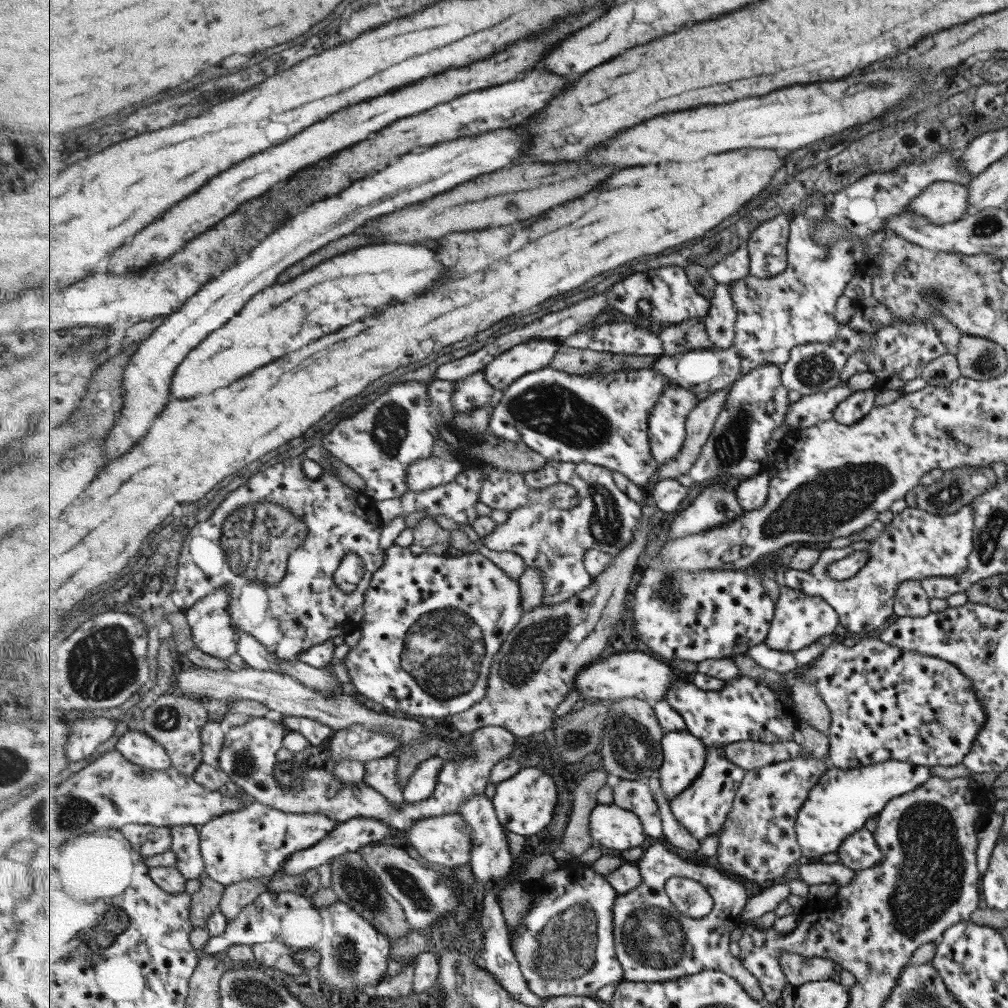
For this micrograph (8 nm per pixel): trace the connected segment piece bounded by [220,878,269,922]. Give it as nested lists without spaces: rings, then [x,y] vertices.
[[[255,878],[241,880],[226,887],[220,910],[229,922],[241,914],[243,908],[250,907],[262,894],[269,890],[264,881]]]

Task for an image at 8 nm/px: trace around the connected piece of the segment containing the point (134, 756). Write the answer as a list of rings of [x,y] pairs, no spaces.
[[[141,731],[123,734],[114,745],[133,764],[139,764],[143,768],[149,768],[157,773],[172,767],[171,757],[166,748],[155,738],[151,738],[147,732]]]

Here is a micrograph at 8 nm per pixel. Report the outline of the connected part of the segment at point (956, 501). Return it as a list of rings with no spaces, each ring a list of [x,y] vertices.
[[[957,466],[951,470],[944,470],[941,478],[930,485],[917,485],[905,493],[904,502],[908,508],[917,508],[933,515],[946,516],[957,512],[980,494],[992,488],[996,476],[993,470],[978,468],[978,466]]]

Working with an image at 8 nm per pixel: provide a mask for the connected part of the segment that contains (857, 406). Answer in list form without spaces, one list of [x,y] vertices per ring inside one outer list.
[[[873,389],[854,391],[837,403],[832,410],[832,419],[842,425],[857,423],[875,406]]]

